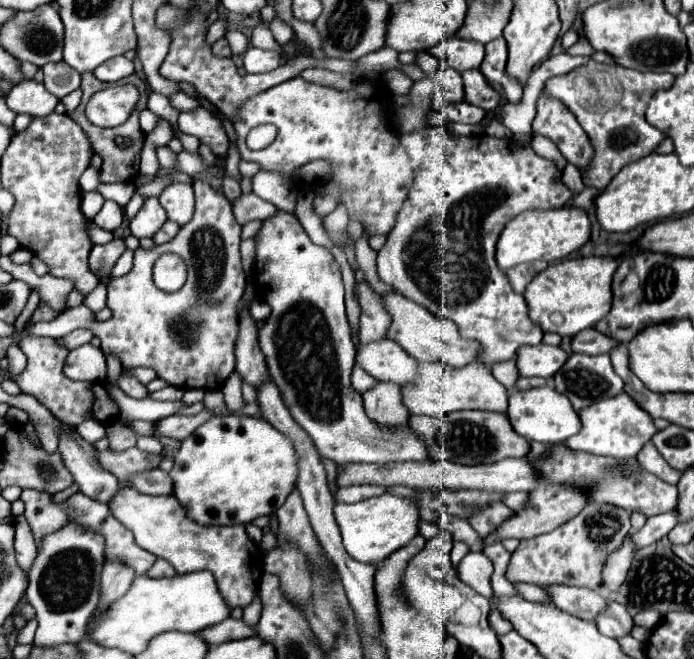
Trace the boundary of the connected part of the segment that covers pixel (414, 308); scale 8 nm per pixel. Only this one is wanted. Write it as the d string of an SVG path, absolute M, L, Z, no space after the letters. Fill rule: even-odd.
M386 292L380 294L386 312L390 314L390 328L388 338L394 340L404 352L408 352L418 362L444 362L452 364L456 368L476 362L476 344L472 340L460 340L460 334L456 332L456 324L448 320L440 320L438 316L432 316L424 306L404 298L400 292Z

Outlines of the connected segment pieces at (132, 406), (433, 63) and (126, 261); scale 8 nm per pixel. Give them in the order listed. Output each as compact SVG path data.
M112 388L110 390L112 398L116 400L118 408L120 408L120 418L130 422L130 420L148 420L148 422L156 422L160 418L166 418L170 414L176 414L178 408L182 406L182 402L158 402L152 398L144 398L144 400L134 400L130 396L126 396L124 392L120 392L120 388Z
M420 52L416 54L416 64L426 72L426 74L436 74L440 68L440 62L430 54L430 52Z
M126 250L126 252L118 258L118 262L114 264L112 276L124 276L124 274L128 274L128 272L132 270L132 260L134 260L134 252L132 252L132 250Z

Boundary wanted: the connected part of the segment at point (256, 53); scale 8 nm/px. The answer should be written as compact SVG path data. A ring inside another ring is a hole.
M248 48L244 52L244 68L250 74L260 74L260 72L272 72L274 68L280 66L280 54L274 50L260 50L260 48Z

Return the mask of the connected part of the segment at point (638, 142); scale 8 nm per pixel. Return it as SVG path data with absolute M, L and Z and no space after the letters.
M588 60L572 72L554 76L544 84L544 92L564 102L592 142L592 162L586 170L580 170L586 186L604 190L622 166L652 154L654 148L666 138L660 130L650 128L650 124L644 120L644 108L652 94L670 88L672 80L674 76L668 72L636 72L614 64L598 64Z

